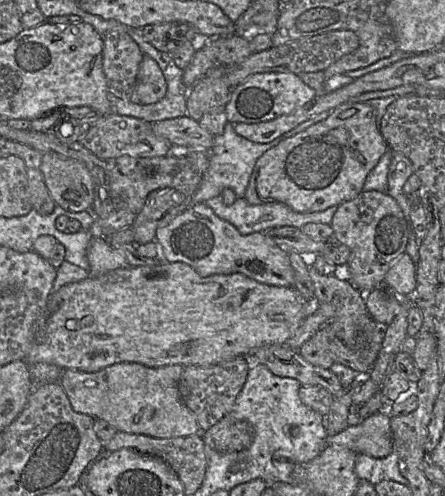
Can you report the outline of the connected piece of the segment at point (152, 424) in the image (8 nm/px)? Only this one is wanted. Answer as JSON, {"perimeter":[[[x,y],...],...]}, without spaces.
{"perimeter":[[[121,362],[92,373],[64,369],[60,384],[78,413],[104,420],[117,431],[173,438],[201,433],[196,417],[179,392],[183,370],[181,365],[151,368],[135,362]]]}

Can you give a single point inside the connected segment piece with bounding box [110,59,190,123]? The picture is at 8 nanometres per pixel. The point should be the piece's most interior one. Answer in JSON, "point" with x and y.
{"point":[174,104]}

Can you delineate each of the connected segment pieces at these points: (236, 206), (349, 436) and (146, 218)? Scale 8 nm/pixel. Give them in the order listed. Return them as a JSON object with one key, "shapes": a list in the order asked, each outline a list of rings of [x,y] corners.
{"shapes":[[[[221,196],[208,199],[205,204],[220,218],[231,223],[241,234],[268,231],[272,228],[292,226],[302,228],[308,223],[330,224],[338,206],[324,211],[301,213],[283,203],[252,205],[237,198],[232,205],[225,205]]],[[[375,413],[366,419],[353,421],[345,430],[329,435],[328,445],[340,445],[358,454],[384,458],[394,450],[391,415]]],[[[174,188],[151,192],[132,224],[134,243],[141,245],[155,241],[156,231],[189,208],[190,203],[190,196]]]]}

